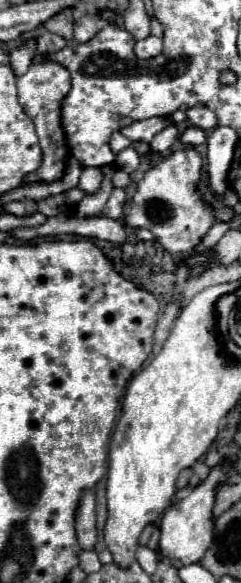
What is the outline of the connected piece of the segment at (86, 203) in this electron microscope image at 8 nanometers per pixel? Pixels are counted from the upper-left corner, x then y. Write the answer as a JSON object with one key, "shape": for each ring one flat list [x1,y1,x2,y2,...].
{"shape":[[104,166,102,168,104,172,104,180,102,180,102,186,98,192,90,194,90,196,84,196,78,206,76,206,76,216,102,216,102,208,106,204,106,200,110,198,110,192,112,192,112,174,114,174,114,166]]}

